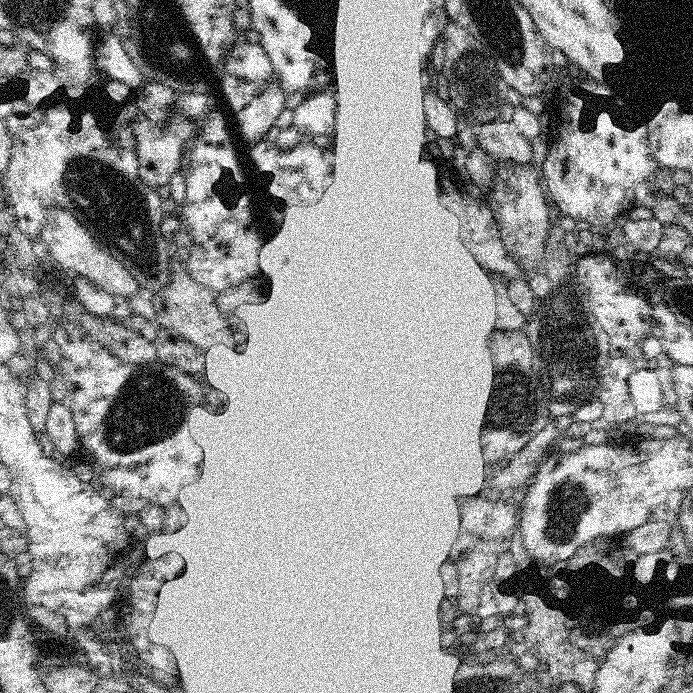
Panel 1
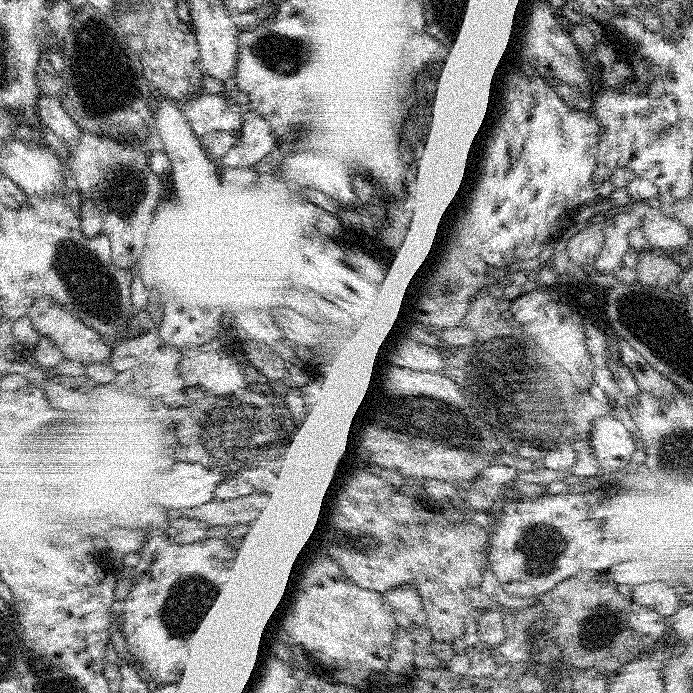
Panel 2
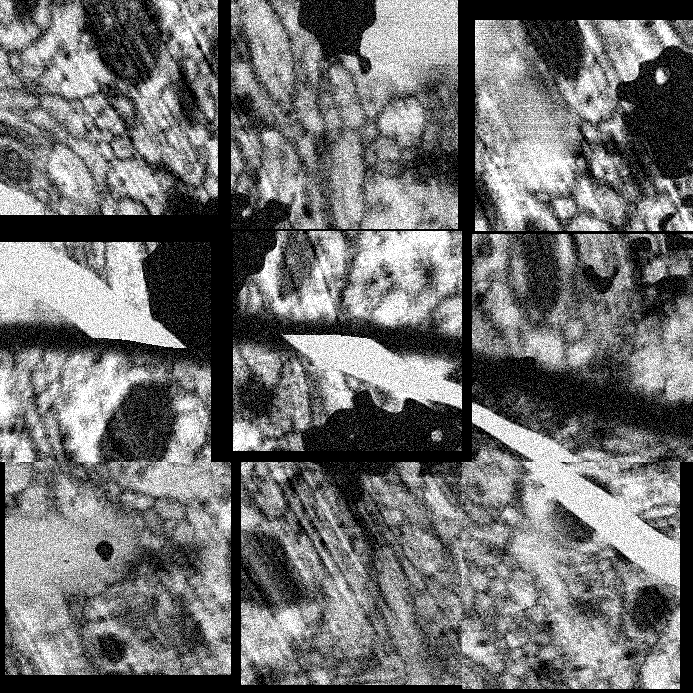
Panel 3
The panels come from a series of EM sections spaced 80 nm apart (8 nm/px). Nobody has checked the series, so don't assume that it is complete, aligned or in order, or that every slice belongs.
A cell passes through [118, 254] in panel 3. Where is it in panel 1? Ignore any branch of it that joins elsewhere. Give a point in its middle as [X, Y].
[75, 249]

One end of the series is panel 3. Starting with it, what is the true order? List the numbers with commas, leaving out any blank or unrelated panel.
3, 1, 2

